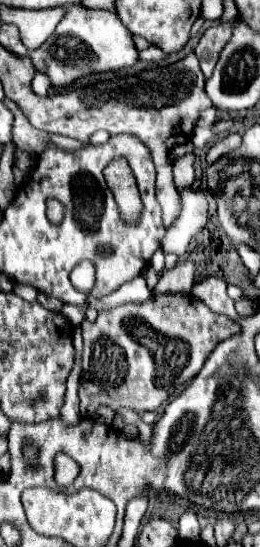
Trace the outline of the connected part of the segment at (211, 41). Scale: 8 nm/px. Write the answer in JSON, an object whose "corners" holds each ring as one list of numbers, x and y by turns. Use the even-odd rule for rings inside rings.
{"corners":[[241,16,233,18,231,22,219,24,219,26,211,26,203,32,203,36,195,48,195,54,199,58,199,66,201,66,201,72,205,78,211,76,211,72,217,64,217,58,221,56,221,50,229,42,229,38,233,34,233,26,237,26,237,22,241,22]]}

